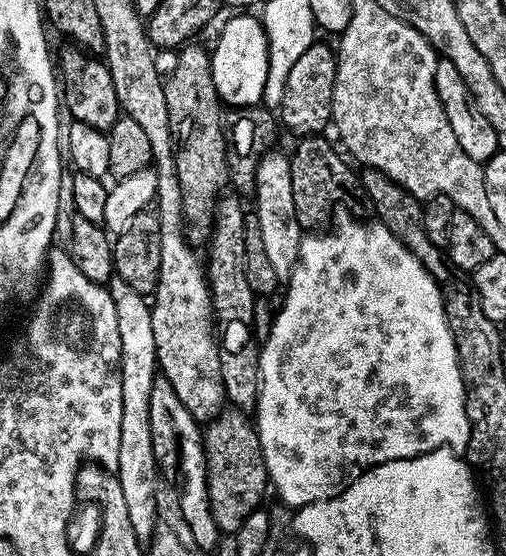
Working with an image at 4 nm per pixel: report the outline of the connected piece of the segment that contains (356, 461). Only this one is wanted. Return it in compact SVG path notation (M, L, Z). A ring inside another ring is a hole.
M377 219L371 221L342 221L335 227L331 233L327 231L318 231L313 235L303 236L302 246L300 247L300 255L298 262L294 265L294 269L290 272L286 289L286 298L282 301L282 310L278 309L273 314L273 323L271 325L271 334L268 335L266 341L261 342L260 352L258 355L258 403L256 406L256 428L258 438L260 439L260 447L264 455L264 463L266 464L266 476L269 484L278 492L278 497L286 505L291 505L291 510L297 511L306 505L312 503L320 503L324 499L332 499L336 495L340 495L351 483L357 479L360 474L368 472L372 467L383 465L384 463L392 463L396 459L408 459L409 457L418 457L422 453L431 453L433 449L449 447L455 451L465 450L468 439L470 438L470 420L466 414L466 388L462 382L462 372L458 366L458 352L454 346L452 339L452 331L448 327L448 319L444 311L444 299L442 298L442 287L434 282L434 276L424 268L422 261L416 259L416 255L412 255L412 251L408 247L404 247L404 243L400 243L400 239L396 239L396 235L392 235L392 231L388 231L388 227Z

